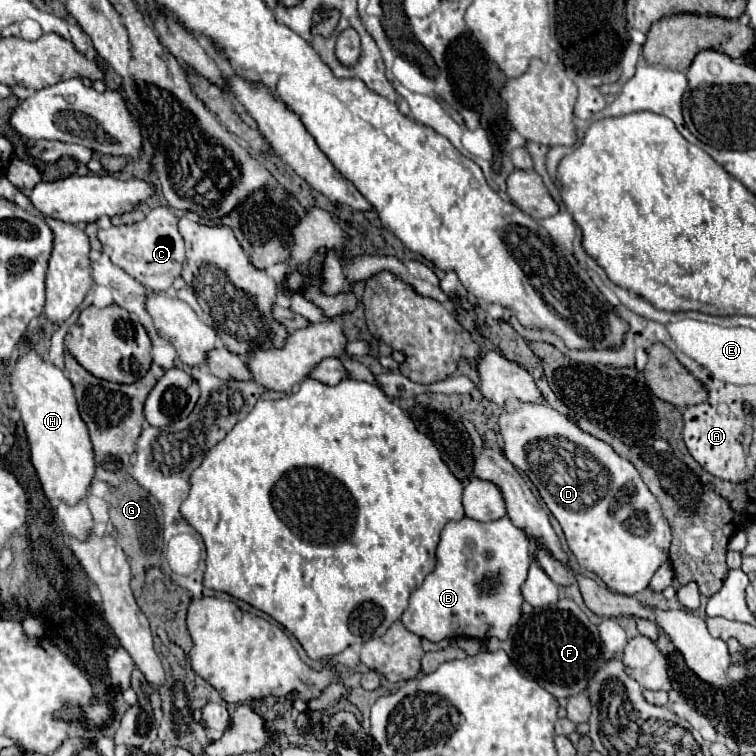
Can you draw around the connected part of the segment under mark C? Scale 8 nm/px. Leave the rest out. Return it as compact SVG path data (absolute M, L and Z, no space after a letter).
M166 206L150 210L150 214L144 220L134 222L130 226L110 226L108 230L98 230L98 238L100 238L100 242L106 248L110 248L110 260L112 260L112 264L116 264L124 272L128 272L132 278L136 278L140 284L144 284L150 290L166 290L166 288L170 288L172 282L182 272L184 238L178 232L178 218L176 218L176 214L170 208L166 208Z

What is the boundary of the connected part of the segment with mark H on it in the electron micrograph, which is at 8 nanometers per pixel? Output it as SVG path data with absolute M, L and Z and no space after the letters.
M42 339L44 345L32 346L12 370L14 406L20 410L24 430L30 444L30 460L40 478L48 500L62 500L76 506L88 496L94 478L94 452L88 436L88 426L80 418L72 382L64 368L50 362L52 339Z

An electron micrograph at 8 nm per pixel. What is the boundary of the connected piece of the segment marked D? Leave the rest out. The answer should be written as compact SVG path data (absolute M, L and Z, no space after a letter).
M522 404L514 412L502 412L498 424L504 438L504 456L518 470L526 472L526 476L538 488L548 510L560 522L566 544L576 556L580 568L594 572L612 592L618 594L634 596L648 588L658 566L668 560L670 526L660 512L656 498L642 482L640 472L626 458L618 456L610 444L584 432L572 420L568 420L568 416L560 414L548 404Z

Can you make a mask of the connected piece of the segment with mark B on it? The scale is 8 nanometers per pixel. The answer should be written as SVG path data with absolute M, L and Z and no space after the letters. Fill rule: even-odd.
M464 516L462 520L452 520L444 526L436 558L436 570L430 572L424 578L424 584L410 596L410 604L402 614L404 628L430 642L442 642L452 636L468 636L476 640L496 636L506 640L510 628L522 616L524 598L520 588L528 578L528 568L532 564L526 532L516 528L508 516L492 522L480 522ZM494 594L504 598L498 622L490 622L490 618L482 614L482 600Z

